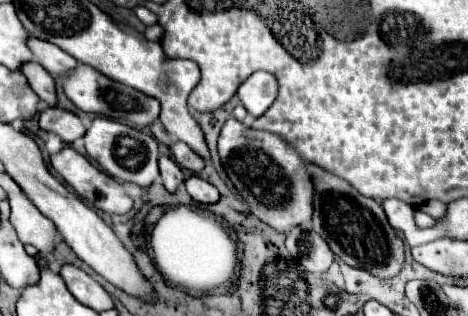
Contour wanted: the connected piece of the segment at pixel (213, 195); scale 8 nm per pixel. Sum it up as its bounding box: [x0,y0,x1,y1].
[185,175,219,205]

